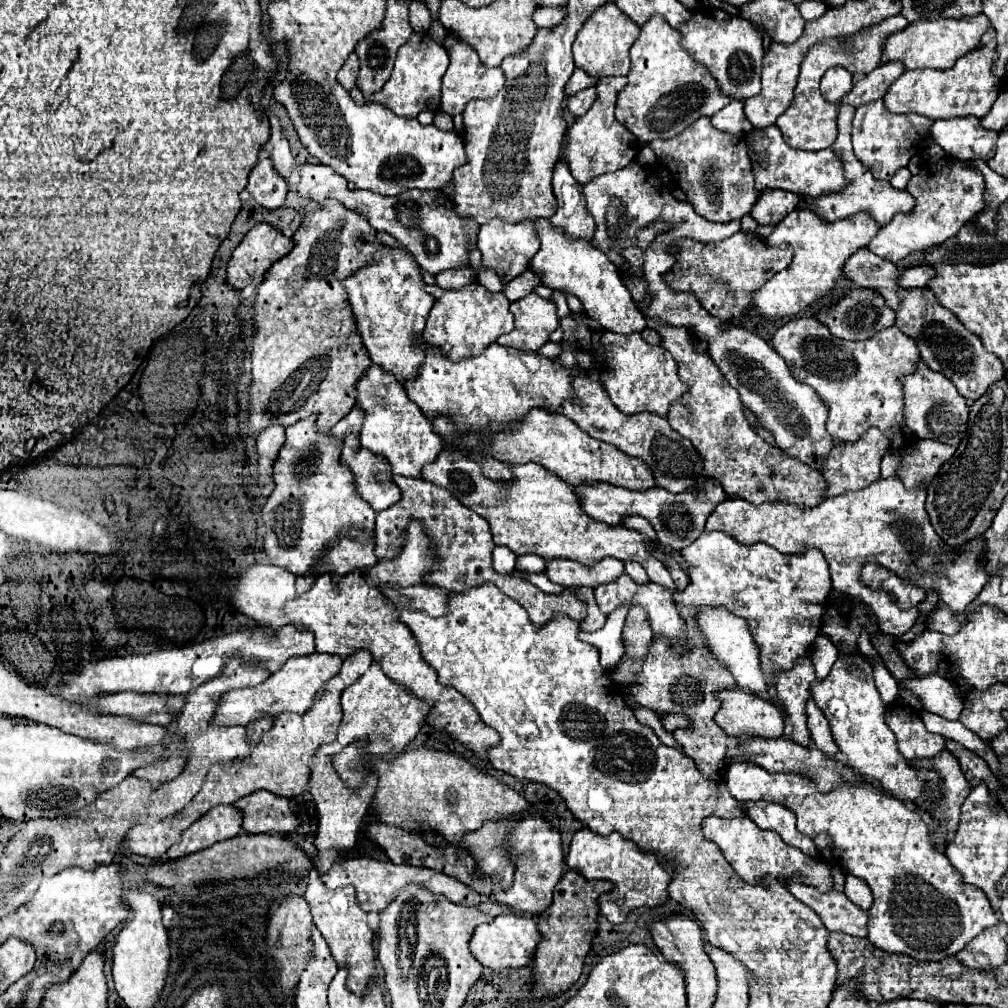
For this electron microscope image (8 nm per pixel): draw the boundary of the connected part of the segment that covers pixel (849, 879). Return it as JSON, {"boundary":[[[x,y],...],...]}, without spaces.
{"boundary":[[[846,875],[844,893],[846,893],[846,897],[848,897],[854,905],[858,905],[860,909],[868,909],[868,907],[872,905],[872,893],[868,891],[868,885],[866,885],[862,879],[854,877],[854,875]]]}

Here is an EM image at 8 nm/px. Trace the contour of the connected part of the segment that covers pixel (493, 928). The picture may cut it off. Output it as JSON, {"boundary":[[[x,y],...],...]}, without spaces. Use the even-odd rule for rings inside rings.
{"boundary":[[[508,911],[504,915],[498,915],[492,923],[482,923],[474,929],[472,939],[470,939],[470,951],[484,967],[502,971],[502,969],[510,969],[510,967],[528,965],[534,957],[534,949],[540,943],[540,939],[542,939],[542,935],[532,917],[526,917],[516,911]]]}

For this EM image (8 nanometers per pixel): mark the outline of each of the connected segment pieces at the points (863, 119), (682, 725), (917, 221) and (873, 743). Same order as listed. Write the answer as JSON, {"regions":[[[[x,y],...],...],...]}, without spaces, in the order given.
{"regions":[[[[882,99],[862,105],[856,109],[856,115],[852,121],[854,155],[858,157],[858,161],[864,167],[870,169],[870,173],[876,179],[890,181],[896,169],[908,165],[910,157],[920,155],[924,151],[924,147],[928,147],[932,143],[932,139],[928,139],[928,123],[932,123],[932,119],[916,115],[916,113],[906,113],[906,115],[890,113],[884,107]]],[[[664,713],[664,715],[660,715],[660,721],[662,721],[662,725],[664,725],[664,729],[666,731],[676,731],[676,729],[688,729],[690,725],[692,725],[692,721],[686,717],[686,715],[680,715],[680,713]]],[[[944,157],[940,163],[926,163],[920,173],[924,175],[914,175],[906,187],[906,191],[916,197],[916,211],[912,211],[912,215],[894,215],[892,223],[882,227],[868,243],[872,253],[892,263],[898,263],[912,251],[930,249],[950,237],[956,237],[960,229],[976,213],[980,213],[980,209],[984,209],[984,179],[978,171],[966,167],[964,163]]],[[[842,655],[828,679],[814,681],[812,697],[818,703],[818,707],[824,711],[826,719],[830,721],[830,729],[834,735],[834,741],[838,749],[844,753],[848,765],[870,779],[876,779],[884,789],[888,789],[890,795],[902,801],[912,801],[918,811],[924,811],[930,815],[930,837],[934,841],[936,851],[944,851],[944,841],[936,839],[936,829],[942,827],[942,821],[934,815],[938,803],[942,801],[942,777],[938,771],[932,769],[916,769],[910,765],[906,757],[898,751],[896,735],[890,731],[886,723],[886,705],[880,699],[880,693],[872,679],[872,667],[860,657],[860,655]]]]}

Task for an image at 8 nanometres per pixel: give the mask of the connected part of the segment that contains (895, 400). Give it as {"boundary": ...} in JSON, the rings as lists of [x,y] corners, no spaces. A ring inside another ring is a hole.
{"boundary":[[[798,315],[790,319],[786,325],[776,329],[772,341],[772,349],[788,363],[788,367],[794,367],[796,363],[796,379],[800,383],[810,385],[822,403],[828,407],[830,415],[826,421],[826,429],[832,437],[838,437],[846,443],[856,441],[868,427],[884,427],[892,431],[892,447],[908,445],[912,441],[912,433],[908,427],[904,427],[904,417],[902,417],[902,407],[904,407],[904,393],[900,391],[900,375],[908,375],[908,371],[916,371],[916,363],[920,361],[920,353],[916,351],[916,343],[908,335],[904,335],[896,325],[888,327],[874,337],[866,341],[846,341],[834,337],[826,325],[816,321],[814,315]]]}

